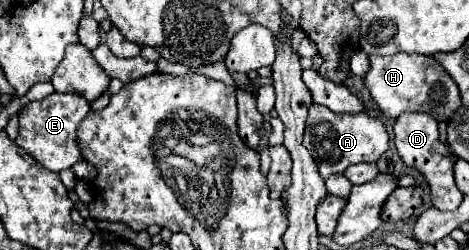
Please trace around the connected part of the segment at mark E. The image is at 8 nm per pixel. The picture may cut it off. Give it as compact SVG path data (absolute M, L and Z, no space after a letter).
M54 92L44 100L30 102L20 112L20 134L16 138L16 144L50 172L72 168L76 162L82 160L82 152L78 146L78 126L88 112L90 104L76 94Z

